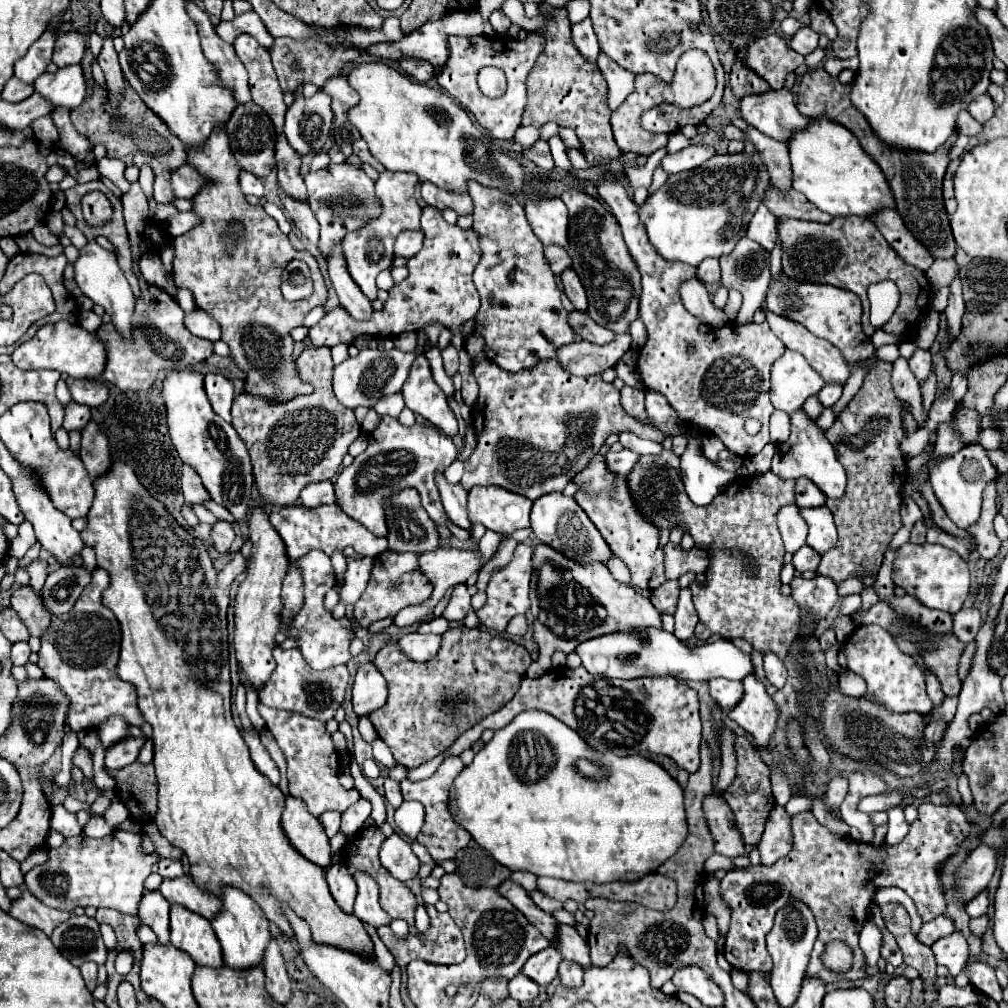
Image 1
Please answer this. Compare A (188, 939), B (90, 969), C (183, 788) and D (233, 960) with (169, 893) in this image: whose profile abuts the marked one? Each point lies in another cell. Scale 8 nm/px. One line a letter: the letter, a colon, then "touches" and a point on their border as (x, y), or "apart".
A: touches (193, 911)
B: apart
C: touches (201, 887)
D: touches (218, 911)

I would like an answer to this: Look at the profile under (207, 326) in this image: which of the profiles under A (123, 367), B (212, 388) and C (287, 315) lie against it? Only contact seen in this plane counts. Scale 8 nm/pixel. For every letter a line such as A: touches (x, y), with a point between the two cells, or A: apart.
A: touches (194, 334)
B: apart
C: touches (212, 320)

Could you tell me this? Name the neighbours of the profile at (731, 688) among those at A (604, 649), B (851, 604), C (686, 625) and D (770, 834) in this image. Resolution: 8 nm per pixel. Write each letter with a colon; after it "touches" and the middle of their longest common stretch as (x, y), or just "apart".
A: touches (725, 678)
B: apart
C: apart
D: apart

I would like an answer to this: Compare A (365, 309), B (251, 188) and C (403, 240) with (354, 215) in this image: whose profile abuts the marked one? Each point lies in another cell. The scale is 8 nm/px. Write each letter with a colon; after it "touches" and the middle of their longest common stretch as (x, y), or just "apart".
A: touches (333, 250)
B: apart
C: apart

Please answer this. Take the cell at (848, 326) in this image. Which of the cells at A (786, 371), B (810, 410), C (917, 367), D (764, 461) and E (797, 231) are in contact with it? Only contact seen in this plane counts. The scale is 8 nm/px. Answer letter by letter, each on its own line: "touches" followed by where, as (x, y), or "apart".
A: apart
B: apart
C: apart
D: apart
E: touches (838, 288)

